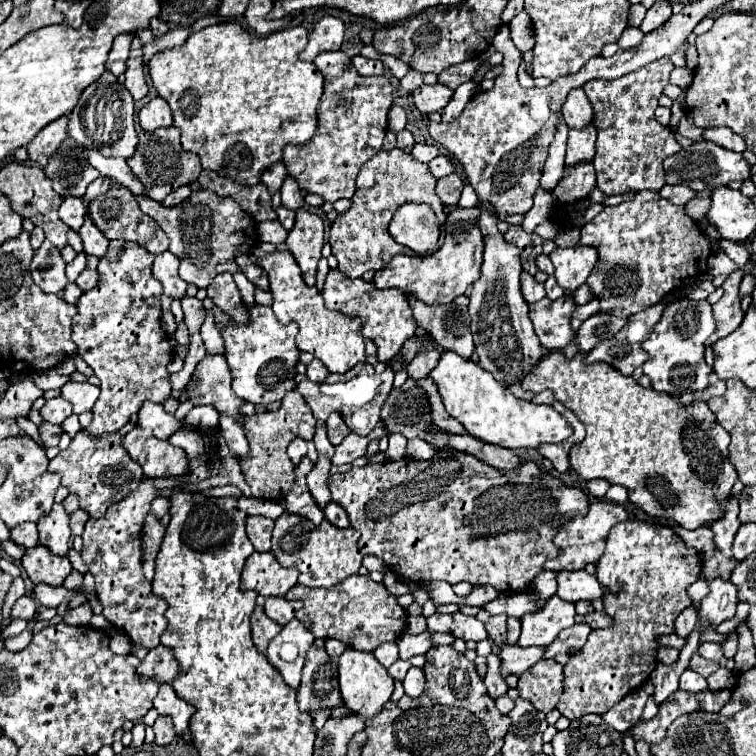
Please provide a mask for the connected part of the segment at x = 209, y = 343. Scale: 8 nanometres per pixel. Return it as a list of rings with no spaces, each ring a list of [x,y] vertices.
[[[206,311],[206,319],[204,319],[204,325],[202,325],[200,331],[202,331],[206,351],[212,353],[212,355],[224,355],[224,341],[220,337],[220,331],[216,329],[212,311]]]

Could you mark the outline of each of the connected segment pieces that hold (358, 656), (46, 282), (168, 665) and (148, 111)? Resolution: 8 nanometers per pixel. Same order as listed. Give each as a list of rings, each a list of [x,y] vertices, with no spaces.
[[[348,647],[340,655],[340,659],[338,659],[338,679],[340,679],[340,693],[342,693],[344,705],[352,713],[362,715],[364,719],[370,719],[376,713],[380,713],[380,709],[390,699],[392,689],[394,689],[394,679],[376,661],[376,657],[372,653],[366,653],[366,651],[356,651],[354,647]]]
[[[44,241],[42,247],[34,253],[34,259],[30,265],[34,283],[44,293],[62,293],[68,283],[64,269],[66,269],[66,263],[60,251],[48,245],[48,241]]]
[[[164,645],[150,649],[136,669],[136,675],[140,679],[154,679],[158,683],[172,683],[178,673],[180,673],[180,665],[174,659],[172,649],[164,649]]]
[[[162,97],[150,99],[150,103],[146,103],[140,109],[138,117],[140,117],[140,127],[144,131],[152,131],[158,127],[170,127],[172,125],[172,111]]]

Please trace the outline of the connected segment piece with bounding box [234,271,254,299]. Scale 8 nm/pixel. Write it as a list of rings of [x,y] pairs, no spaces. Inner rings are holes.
[[[238,271],[238,273],[234,275],[234,281],[236,281],[242,297],[244,297],[244,299],[252,299],[252,295],[254,295],[254,285],[244,277],[244,273]]]

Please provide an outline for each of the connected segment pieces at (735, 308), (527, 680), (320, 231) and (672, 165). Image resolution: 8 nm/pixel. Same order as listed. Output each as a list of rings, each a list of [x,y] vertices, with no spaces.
[[[736,269],[722,285],[724,289],[724,297],[712,305],[712,315],[716,321],[716,331],[710,335],[710,339],[706,341],[708,345],[714,345],[718,339],[730,335],[732,331],[736,331],[740,327],[744,319],[744,311],[740,307],[740,295],[738,295],[738,287],[740,281],[744,277],[742,269]]]
[[[544,659],[532,665],[518,677],[518,693],[528,699],[538,711],[552,711],[562,691],[562,665],[554,659]]]
[[[300,209],[296,213],[294,229],[288,239],[278,245],[278,251],[290,251],[302,269],[302,277],[308,285],[316,285],[316,265],[324,245],[324,223],[316,213]]]
[[[698,141],[692,147],[686,147],[678,151],[676,155],[668,157],[664,161],[664,169],[668,173],[668,181],[672,185],[688,185],[694,191],[704,191],[704,189],[716,189],[720,185],[728,185],[730,181],[746,181],[750,177],[750,163],[744,159],[742,153],[728,151],[712,141]]]

